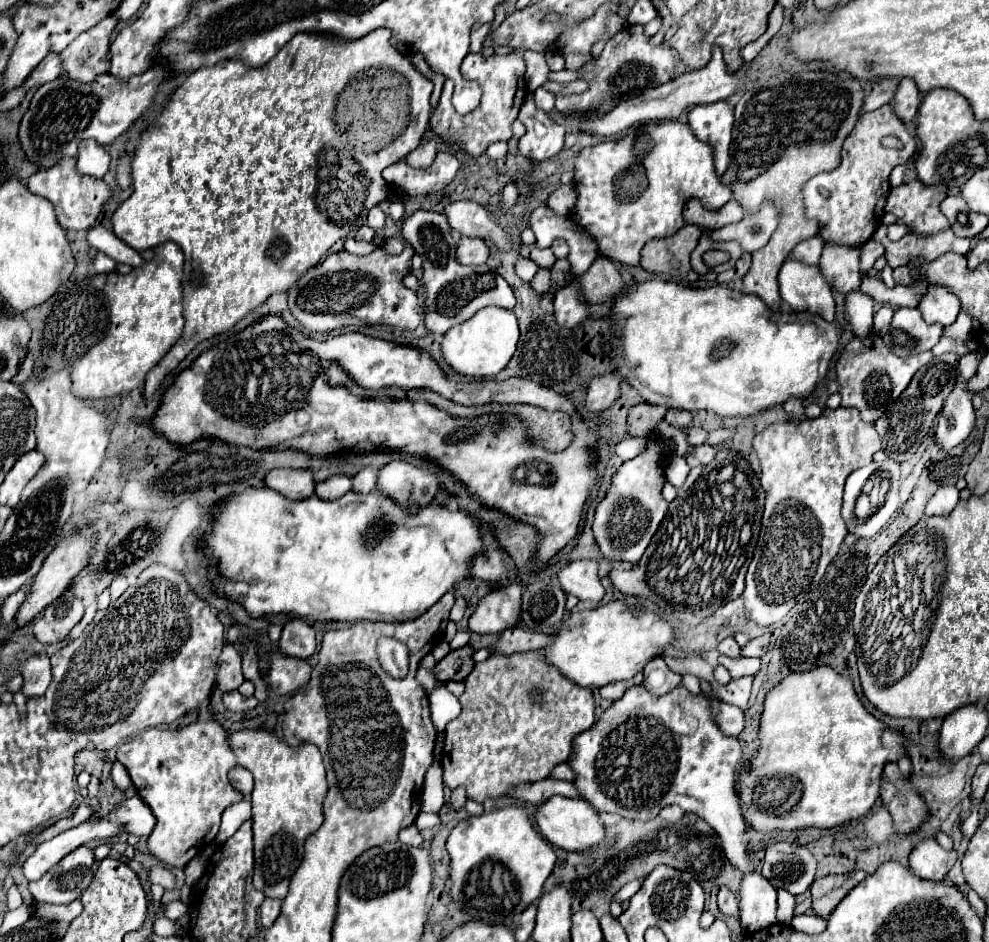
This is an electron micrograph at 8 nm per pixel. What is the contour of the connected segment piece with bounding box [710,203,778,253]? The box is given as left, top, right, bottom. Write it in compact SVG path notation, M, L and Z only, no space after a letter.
M764 203L758 213L746 213L740 223L726 225L718 231L710 231L712 241L738 241L742 251L762 249L778 227L778 211L770 203Z

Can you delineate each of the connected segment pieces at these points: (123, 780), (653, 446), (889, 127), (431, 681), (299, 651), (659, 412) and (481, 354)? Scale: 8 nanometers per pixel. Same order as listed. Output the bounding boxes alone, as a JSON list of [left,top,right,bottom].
[[112,763,132,791],[592,433,670,563],[802,105,916,245],[418,667,438,693],[280,619,316,659],[626,403,668,437],[442,307,520,379]]

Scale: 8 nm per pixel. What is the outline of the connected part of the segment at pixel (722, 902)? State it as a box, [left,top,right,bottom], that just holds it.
[718,887,738,915]

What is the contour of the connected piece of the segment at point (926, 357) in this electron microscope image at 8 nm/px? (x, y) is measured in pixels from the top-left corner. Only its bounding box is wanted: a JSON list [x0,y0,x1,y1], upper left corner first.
[836,333,932,423]

